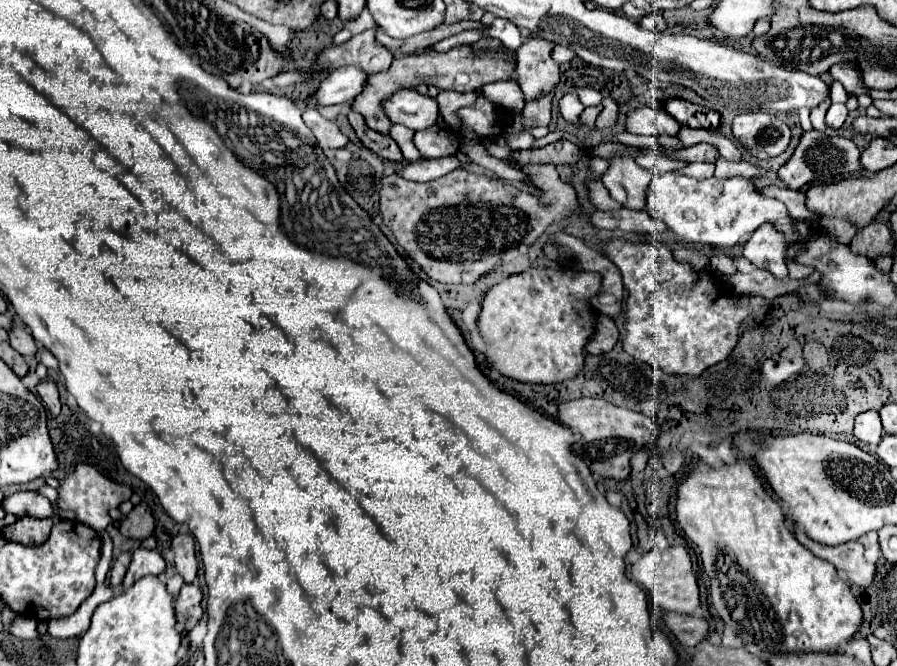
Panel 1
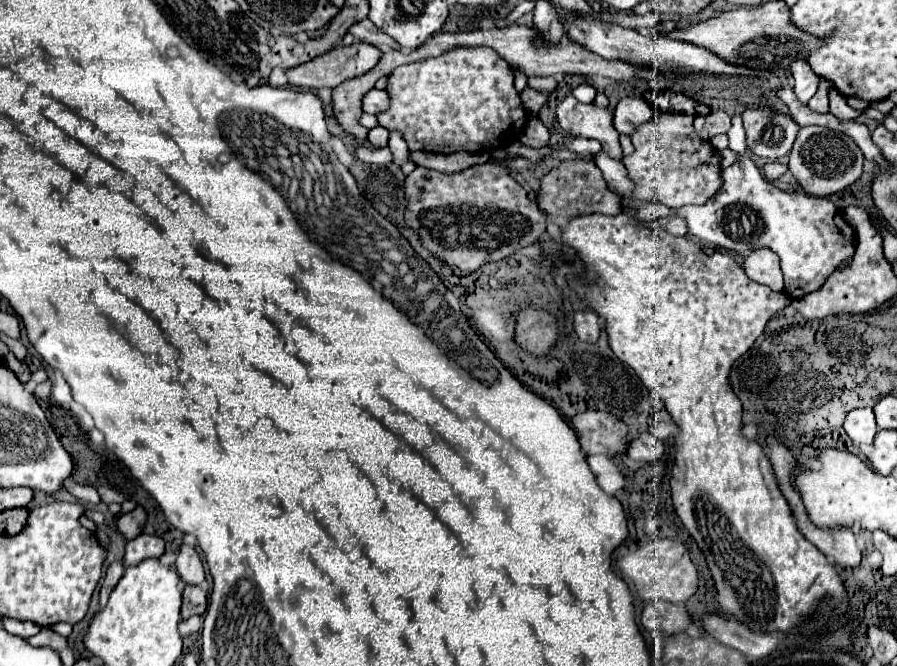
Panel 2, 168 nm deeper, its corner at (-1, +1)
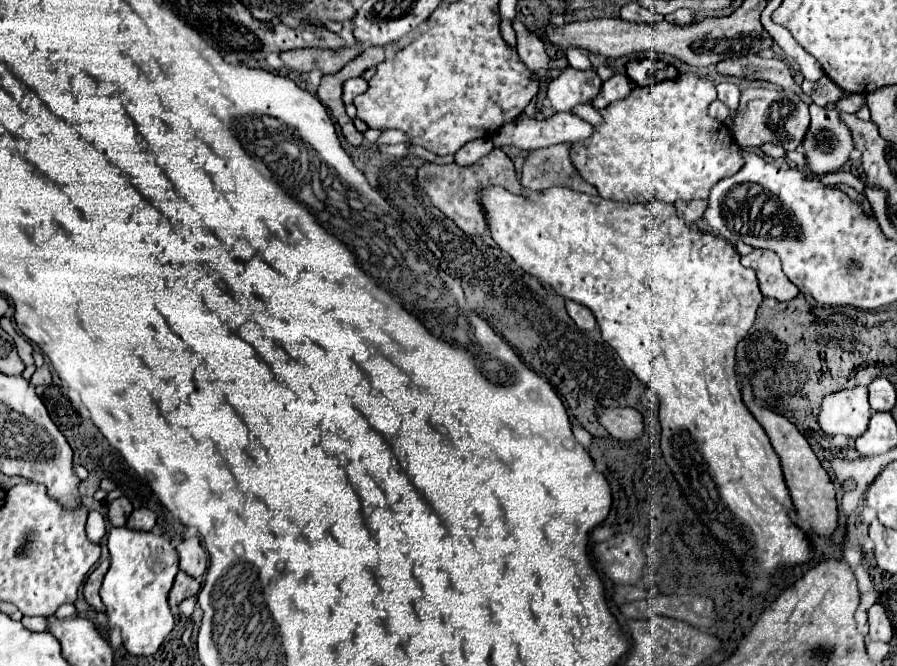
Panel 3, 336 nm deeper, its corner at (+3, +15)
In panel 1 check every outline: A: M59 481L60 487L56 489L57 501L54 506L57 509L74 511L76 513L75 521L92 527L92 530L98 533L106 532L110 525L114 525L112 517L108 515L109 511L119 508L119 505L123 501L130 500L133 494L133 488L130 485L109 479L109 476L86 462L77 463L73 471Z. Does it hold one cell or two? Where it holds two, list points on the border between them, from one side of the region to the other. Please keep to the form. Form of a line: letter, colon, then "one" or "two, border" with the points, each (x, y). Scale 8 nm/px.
A: one

